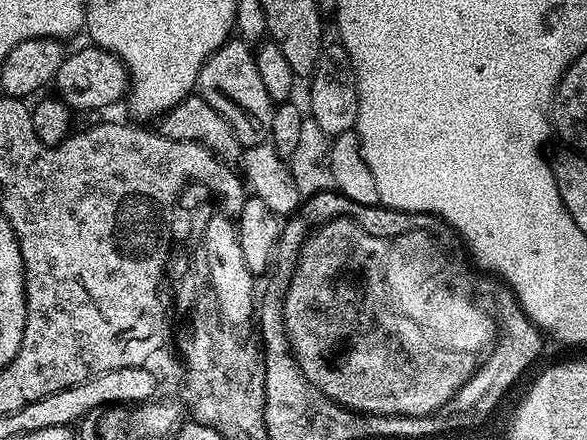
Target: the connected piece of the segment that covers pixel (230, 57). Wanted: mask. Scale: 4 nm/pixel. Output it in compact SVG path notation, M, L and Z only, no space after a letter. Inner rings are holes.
M228 40L224 46L217 48L213 56L205 62L199 73L197 83L198 97L206 100L237 132L240 147L266 143L271 137L273 116L277 103L265 92L265 84L261 80L261 72L257 72L255 50L242 40Z

